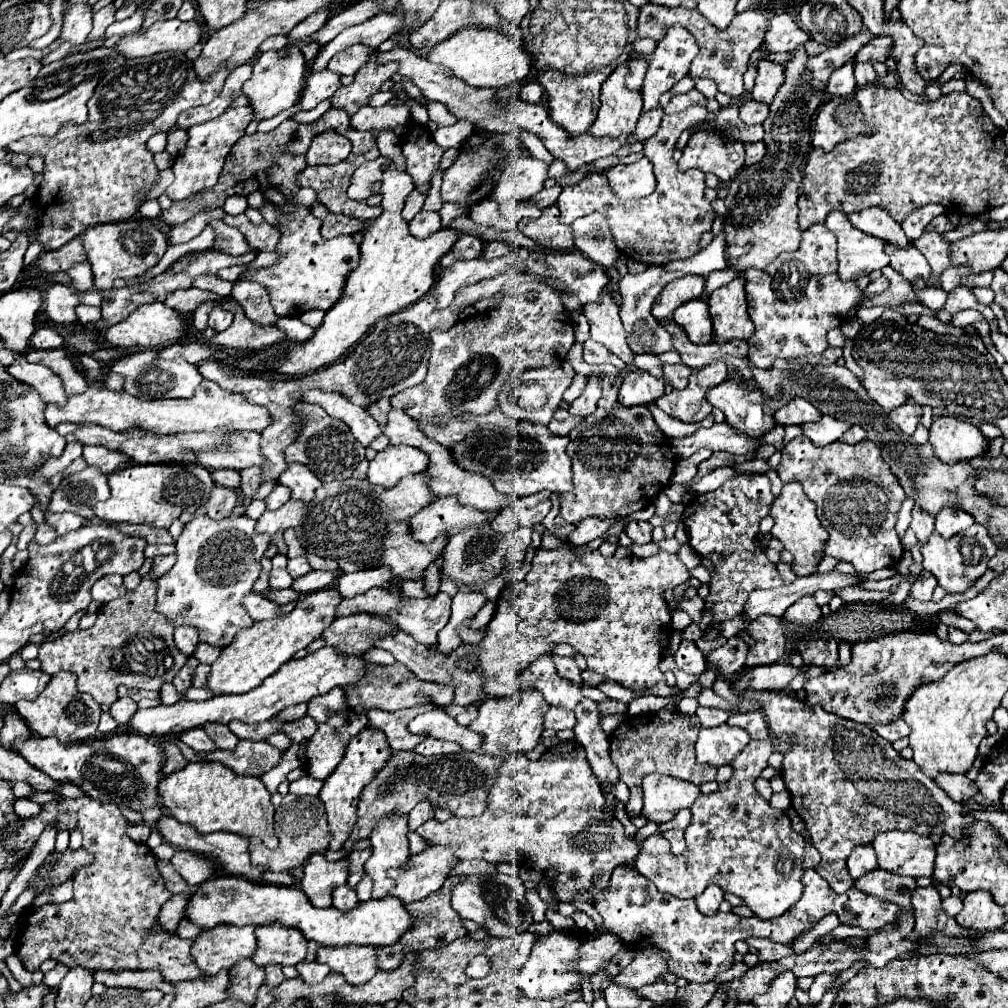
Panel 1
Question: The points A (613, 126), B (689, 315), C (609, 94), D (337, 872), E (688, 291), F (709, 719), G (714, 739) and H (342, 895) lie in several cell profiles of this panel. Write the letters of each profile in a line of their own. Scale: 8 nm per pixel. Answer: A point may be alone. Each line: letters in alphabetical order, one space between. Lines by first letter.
A C
B
D
E
F
G
H

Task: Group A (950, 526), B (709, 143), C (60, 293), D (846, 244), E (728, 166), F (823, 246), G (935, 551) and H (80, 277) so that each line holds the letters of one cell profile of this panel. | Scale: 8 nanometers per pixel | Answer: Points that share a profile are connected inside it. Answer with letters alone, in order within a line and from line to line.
A
B E
C
D
F
G
H

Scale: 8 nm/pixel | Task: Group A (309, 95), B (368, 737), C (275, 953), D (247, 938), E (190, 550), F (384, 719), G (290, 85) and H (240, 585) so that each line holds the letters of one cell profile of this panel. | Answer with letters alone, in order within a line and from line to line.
A
B
C
D
E H
F
G

